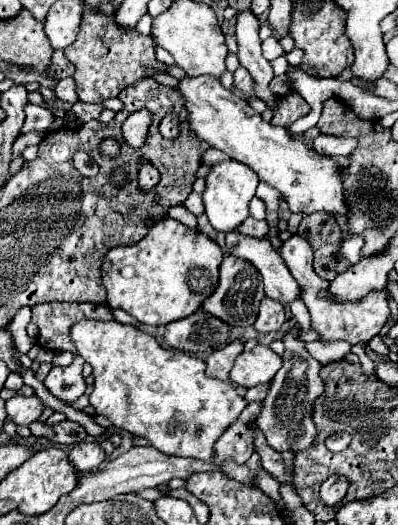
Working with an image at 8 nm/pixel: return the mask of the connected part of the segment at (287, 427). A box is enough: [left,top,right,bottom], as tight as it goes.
[256,327,322,453]

